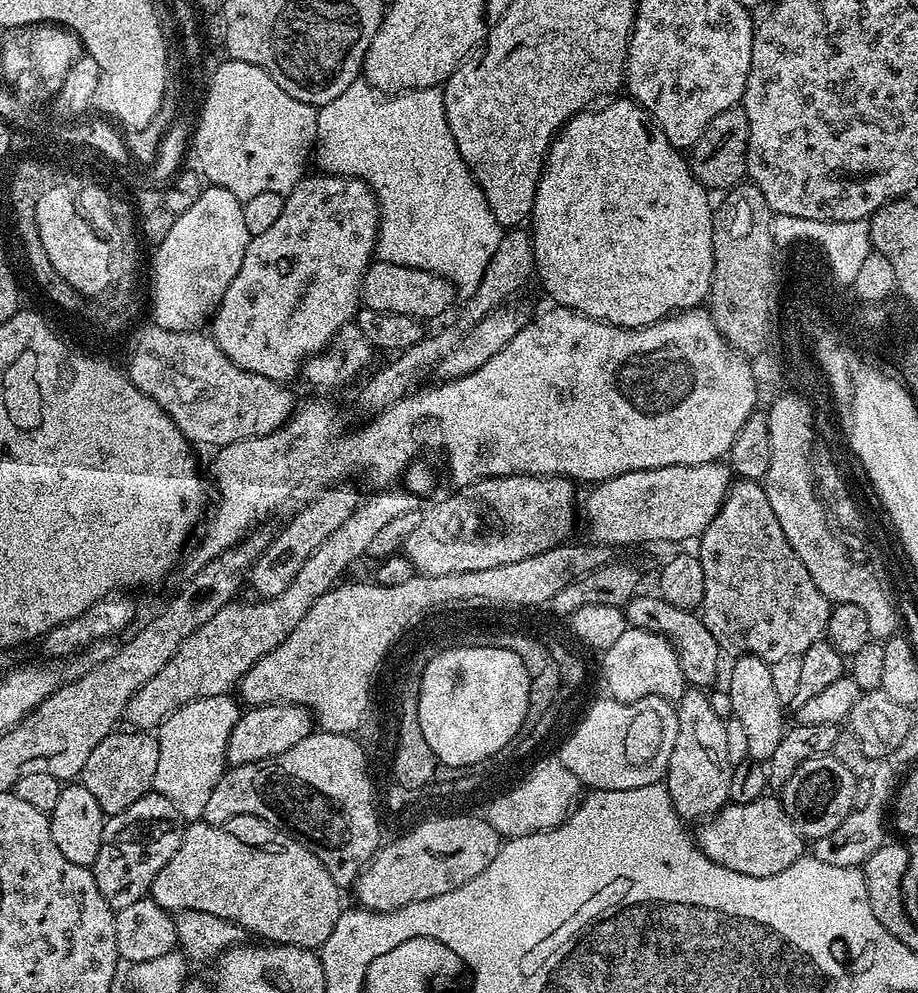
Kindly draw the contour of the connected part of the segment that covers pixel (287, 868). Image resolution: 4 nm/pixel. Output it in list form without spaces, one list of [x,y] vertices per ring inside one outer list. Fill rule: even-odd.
[[[253,816],[230,818],[230,822],[225,824],[189,823],[184,830],[182,846],[178,846],[178,850],[174,850],[174,858],[170,858],[170,862],[166,862],[162,870],[158,870],[150,893],[151,900],[158,902],[158,906],[162,906],[167,912],[175,914],[182,910],[206,910],[206,914],[218,914],[218,918],[226,918],[242,926],[245,933],[252,935],[253,932],[254,935],[261,936],[264,939],[261,941],[271,942],[273,945],[289,944],[291,948],[311,948],[313,950],[320,949],[326,942],[326,938],[330,938],[342,911],[340,896],[342,896],[342,889],[336,885],[334,878],[330,878],[330,870],[326,870],[326,866],[322,866],[322,862],[318,862],[318,858],[314,858],[314,854],[310,854],[306,846],[298,843],[293,836],[288,836],[285,832],[280,832],[274,826],[270,826],[262,818]]]

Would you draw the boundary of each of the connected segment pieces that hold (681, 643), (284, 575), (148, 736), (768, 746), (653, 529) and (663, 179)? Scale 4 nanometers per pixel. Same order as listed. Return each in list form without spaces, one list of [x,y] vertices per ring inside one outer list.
[[[644,595],[633,596],[631,602],[624,605],[624,617],[628,620],[629,625],[659,636],[667,636],[668,641],[672,643],[673,650],[676,651],[678,662],[682,666],[685,681],[691,687],[701,690],[712,686],[707,684],[714,683],[716,675],[720,672],[722,653],[718,642],[714,642],[714,634],[710,634],[710,630],[706,630],[703,619],[695,611],[670,606],[670,602],[660,599],[659,595]]]
[[[341,482],[323,489],[280,533],[277,531],[273,535],[266,550],[254,562],[250,573],[250,588],[252,584],[257,597],[282,594],[282,590],[294,582],[294,576],[302,570],[306,560],[326,542],[326,538],[330,538],[330,534],[334,534],[334,530],[338,530],[338,526],[342,526],[342,522],[346,522],[346,518],[350,518],[352,511],[362,502],[362,496],[348,484],[351,483]]]
[[[117,730],[112,732],[86,758],[86,766],[82,766],[78,783],[90,790],[90,795],[102,806],[105,817],[126,810],[126,806],[134,806],[138,798],[153,791],[155,774],[158,767],[159,742],[148,730]]]
[[[738,656],[731,663],[732,673],[728,676],[726,690],[730,694],[732,716],[738,722],[742,722],[749,757],[767,762],[778,747],[778,742],[782,742],[786,731],[785,705],[778,698],[778,690],[774,686],[772,665],[757,656]]]
[[[727,463],[683,464],[662,466],[650,470],[627,472],[609,480],[601,480],[588,497],[582,500],[582,520],[588,523],[593,541],[605,546],[612,544],[676,544],[679,540],[695,541],[714,522],[722,502],[732,487],[734,473]]]
[[[620,98],[609,99],[605,108],[596,106],[580,112],[577,116],[571,116],[548,147],[548,157],[544,160],[544,169],[540,175],[530,217],[530,235],[535,259],[534,276],[536,280],[540,279],[540,284],[544,287],[545,294],[552,299],[553,305],[568,308],[572,312],[581,312],[591,320],[603,320],[619,328],[645,328],[677,312],[684,312],[687,308],[699,308],[707,301],[714,270],[714,204],[708,201],[709,189],[700,184],[692,173],[691,163],[686,159],[685,153],[675,148],[670,138],[666,138],[656,119],[635,100],[616,99]]]

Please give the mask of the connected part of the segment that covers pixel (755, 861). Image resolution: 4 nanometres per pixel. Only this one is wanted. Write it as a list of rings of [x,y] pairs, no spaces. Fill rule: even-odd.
[[[765,794],[754,802],[745,804],[727,803],[721,812],[703,821],[699,825],[700,833],[695,833],[694,839],[700,845],[700,849],[718,866],[726,866],[726,870],[734,870],[738,874],[746,874],[754,878],[766,878],[778,874],[782,870],[789,868],[799,856],[805,855],[805,837],[800,835],[799,830],[794,826],[794,822],[786,814],[783,804],[775,795]]]

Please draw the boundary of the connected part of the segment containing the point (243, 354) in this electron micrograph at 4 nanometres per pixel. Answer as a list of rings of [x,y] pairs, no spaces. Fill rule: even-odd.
[[[327,174],[305,175],[303,180],[294,186],[292,191],[284,196],[282,215],[266,230],[266,234],[258,234],[249,239],[246,254],[242,258],[242,266],[238,266],[238,274],[230,286],[226,286],[226,294],[222,294],[222,302],[210,321],[210,335],[225,354],[228,355],[238,367],[247,372],[262,374],[271,380],[292,382],[301,371],[302,365],[309,356],[323,352],[336,339],[337,334],[345,324],[353,323],[354,317],[361,307],[360,287],[369,264],[373,263],[376,251],[376,235],[380,229],[380,203],[366,182],[356,180],[353,176],[330,176]]]

